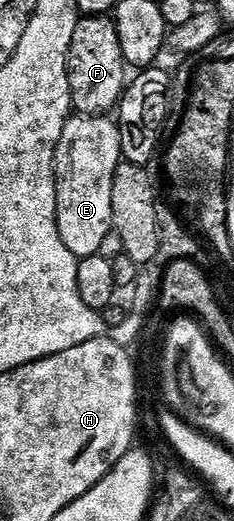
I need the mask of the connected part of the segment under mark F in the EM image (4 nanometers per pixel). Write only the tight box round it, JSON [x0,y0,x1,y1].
[69,16,127,110]

